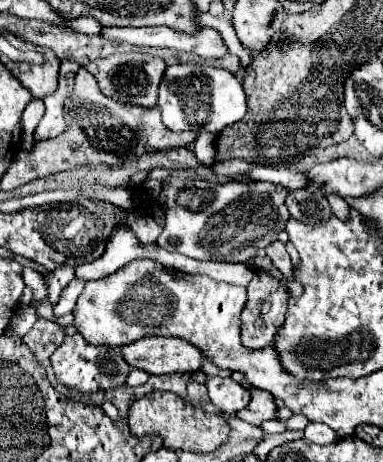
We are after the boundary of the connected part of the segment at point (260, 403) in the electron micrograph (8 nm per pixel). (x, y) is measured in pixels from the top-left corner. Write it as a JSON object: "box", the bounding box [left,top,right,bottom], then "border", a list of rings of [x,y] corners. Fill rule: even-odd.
{"box":[236,389,276,425],"border":[[[252,389],[252,403],[248,409],[240,411],[236,417],[238,419],[244,419],[252,425],[262,425],[262,421],[268,421],[268,419],[274,419],[276,415],[276,405],[274,405],[274,397],[268,395],[266,391],[262,389]]]}

